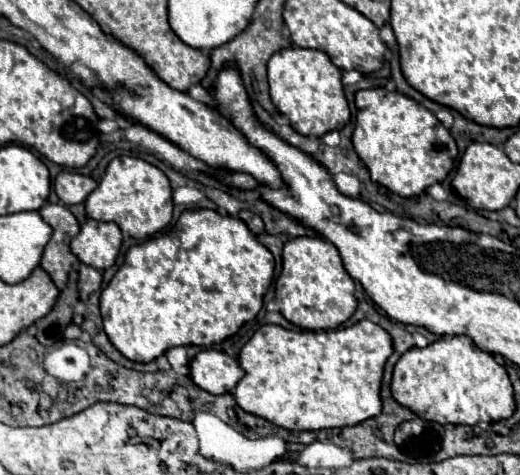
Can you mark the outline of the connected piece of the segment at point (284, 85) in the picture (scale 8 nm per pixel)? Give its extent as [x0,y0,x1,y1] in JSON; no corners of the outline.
[268,47,350,137]

